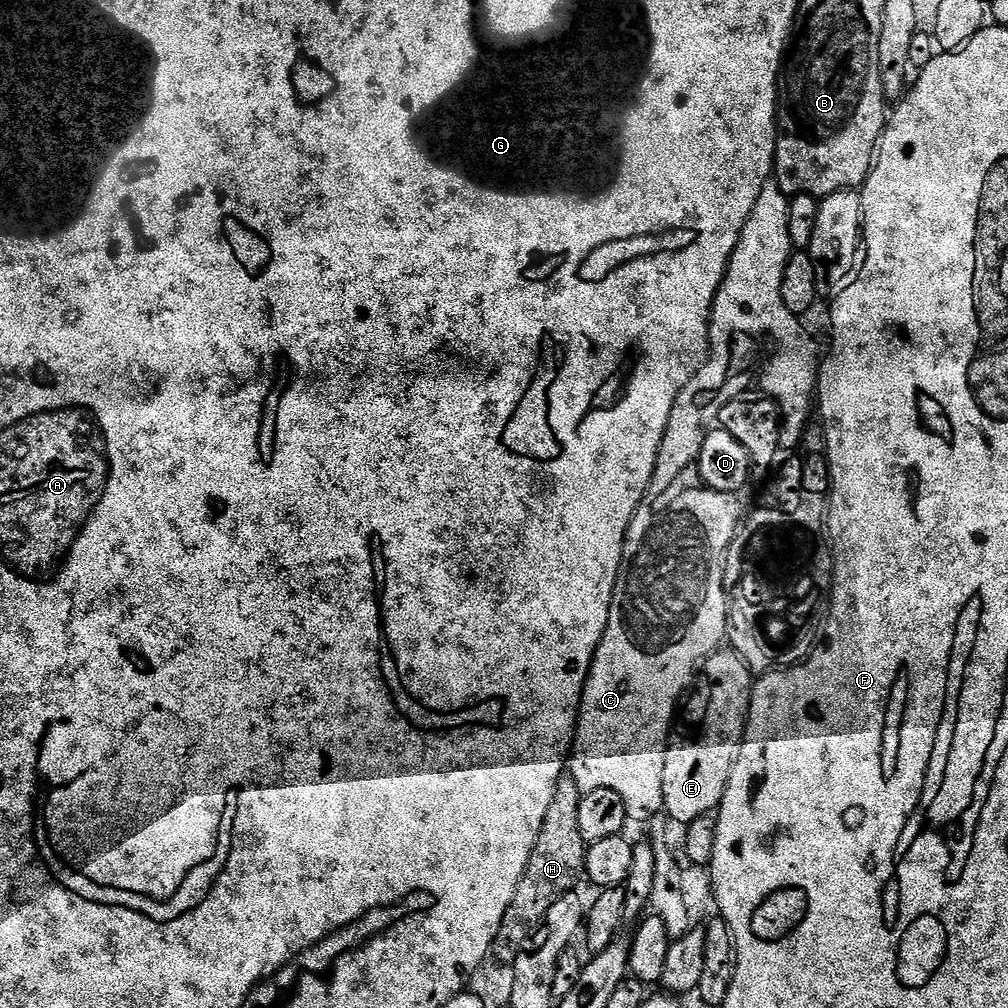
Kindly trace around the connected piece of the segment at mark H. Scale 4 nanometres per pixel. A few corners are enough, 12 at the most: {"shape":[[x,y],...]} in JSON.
{"shape":[[561,779],[496,935],[511,965],[585,875],[582,790]]}

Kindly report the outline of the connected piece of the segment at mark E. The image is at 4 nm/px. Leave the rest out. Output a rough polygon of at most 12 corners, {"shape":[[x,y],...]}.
{"shape":[[713,652],[668,738],[664,812],[719,809],[748,727],[754,673]]}

